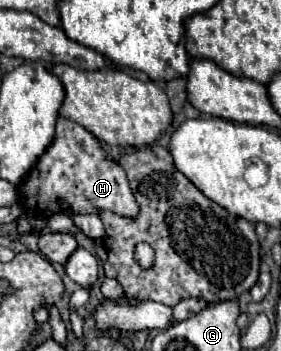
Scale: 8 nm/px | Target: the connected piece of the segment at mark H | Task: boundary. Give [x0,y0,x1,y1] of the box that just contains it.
[19,118,139,220]

